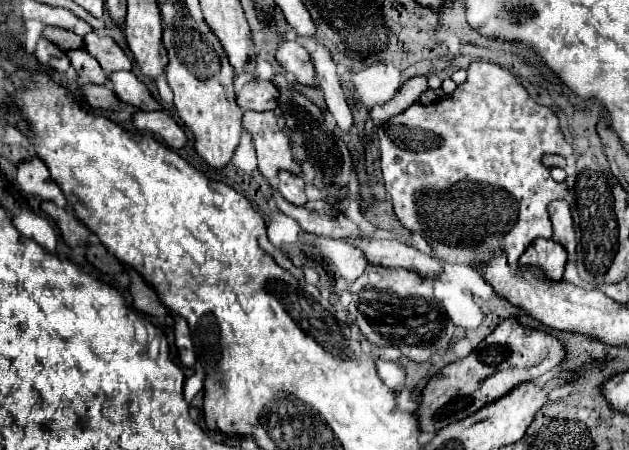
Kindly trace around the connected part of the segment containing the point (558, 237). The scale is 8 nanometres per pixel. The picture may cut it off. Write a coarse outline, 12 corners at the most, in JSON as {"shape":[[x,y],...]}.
{"shape":[[564,199],[548,207],[552,239],[562,243],[568,259],[576,259],[570,205]]}

